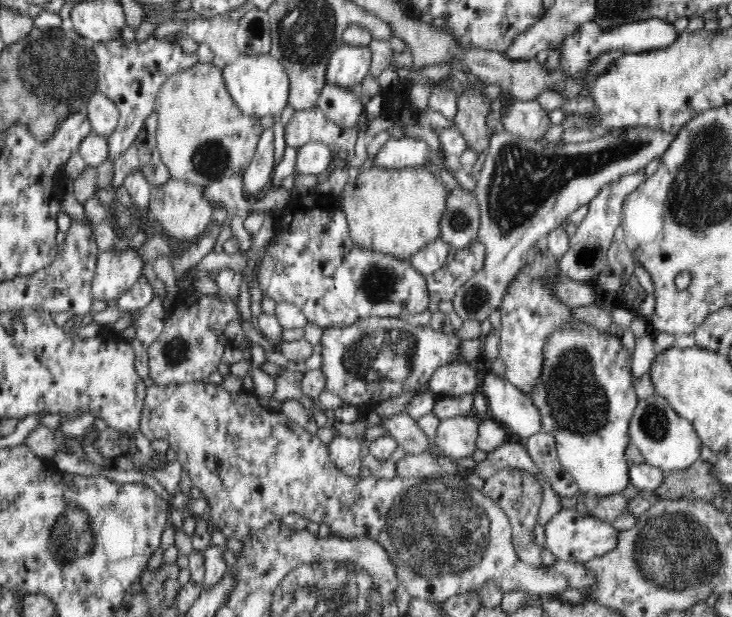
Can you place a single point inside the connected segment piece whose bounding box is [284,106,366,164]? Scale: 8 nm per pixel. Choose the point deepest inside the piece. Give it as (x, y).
(305, 126)

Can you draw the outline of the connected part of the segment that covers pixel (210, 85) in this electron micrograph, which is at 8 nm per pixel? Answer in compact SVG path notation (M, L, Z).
M211 62L195 64L171 74L160 87L155 112L158 115L155 135L158 152L168 167L169 177L206 187L219 178L244 172L256 152L263 132L260 119L249 117L238 108L226 89L222 69Z

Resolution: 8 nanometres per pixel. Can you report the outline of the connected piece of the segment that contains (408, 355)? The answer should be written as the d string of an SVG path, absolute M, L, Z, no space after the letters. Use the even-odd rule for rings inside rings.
M396 316L368 317L343 328L324 329L321 344L325 389L364 414L377 412L378 405L391 397L424 387L438 368L456 360L462 347L455 333L441 333L430 324L415 326Z

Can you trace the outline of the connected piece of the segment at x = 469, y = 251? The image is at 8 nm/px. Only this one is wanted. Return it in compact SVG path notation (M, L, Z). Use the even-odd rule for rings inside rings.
M474 240L466 249L450 248L446 262L432 274L425 276L430 300L432 299L432 302L437 302L438 304L442 300L453 300L456 291L482 268L484 261L485 247L478 240Z

